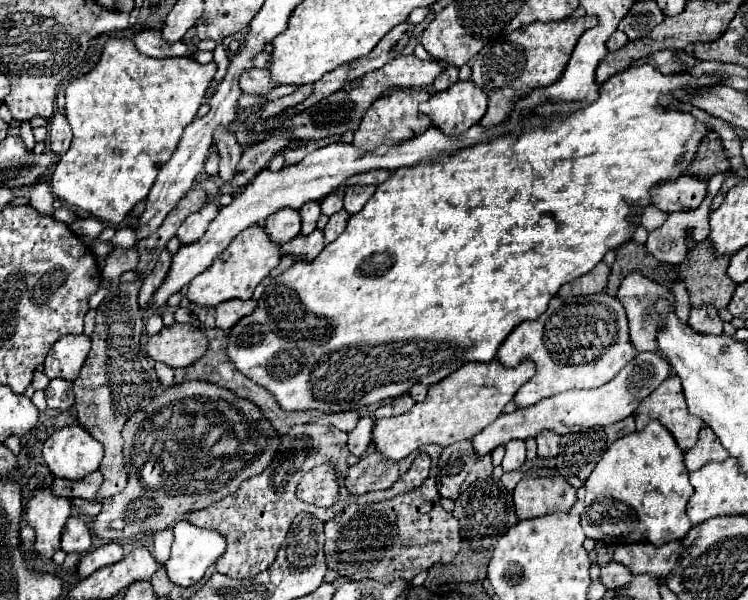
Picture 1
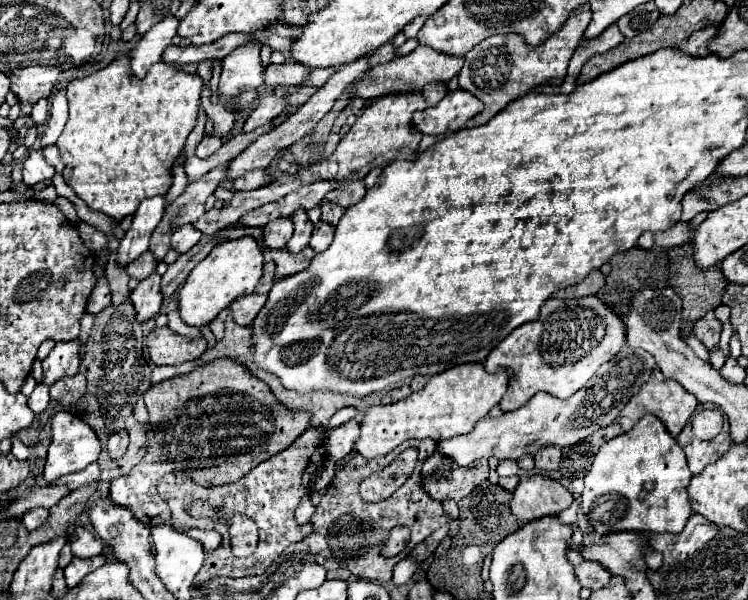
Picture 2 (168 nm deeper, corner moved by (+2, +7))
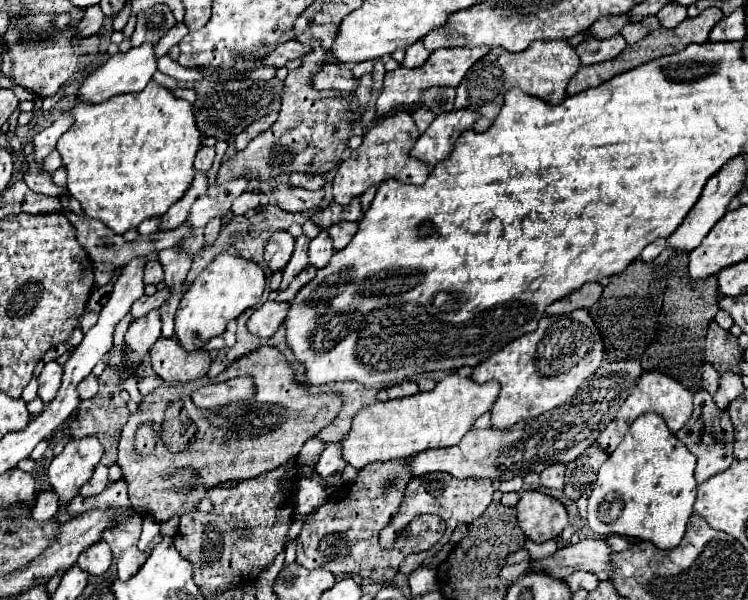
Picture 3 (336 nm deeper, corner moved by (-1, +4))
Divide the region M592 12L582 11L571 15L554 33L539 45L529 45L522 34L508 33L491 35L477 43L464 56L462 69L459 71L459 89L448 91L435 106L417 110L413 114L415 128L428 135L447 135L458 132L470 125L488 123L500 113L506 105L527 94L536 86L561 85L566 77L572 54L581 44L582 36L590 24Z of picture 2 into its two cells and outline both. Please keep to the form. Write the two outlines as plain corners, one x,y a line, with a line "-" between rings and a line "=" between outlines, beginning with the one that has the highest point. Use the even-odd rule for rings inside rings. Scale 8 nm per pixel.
591,10
571,15
558,30
535,46
529,45
526,38
518,33
491,35
474,45
466,55
463,55
464,63
458,74
460,88
478,97
484,105
482,112
474,116
472,125
488,123
506,105
538,85
561,85
566,77
570,58
581,44
591,18
=
459,88
445,93
435,106
417,110
413,114
413,122
422,134
447,135
465,129
483,109
484,105
478,97

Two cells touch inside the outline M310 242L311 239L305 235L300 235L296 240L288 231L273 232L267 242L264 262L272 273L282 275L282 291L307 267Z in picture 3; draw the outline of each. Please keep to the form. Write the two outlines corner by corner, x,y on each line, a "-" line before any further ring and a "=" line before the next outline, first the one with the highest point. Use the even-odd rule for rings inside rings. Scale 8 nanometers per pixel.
288,231
273,232
265,246
264,262
272,273
281,274
293,255
296,239
=
300,235
295,241
293,255
289,259
289,263
286,268
282,271
282,282
280,289
285,291
287,287
291,284
295,276
299,275
304,268
307,267
309,257
308,257
308,247
311,239
307,238
305,235

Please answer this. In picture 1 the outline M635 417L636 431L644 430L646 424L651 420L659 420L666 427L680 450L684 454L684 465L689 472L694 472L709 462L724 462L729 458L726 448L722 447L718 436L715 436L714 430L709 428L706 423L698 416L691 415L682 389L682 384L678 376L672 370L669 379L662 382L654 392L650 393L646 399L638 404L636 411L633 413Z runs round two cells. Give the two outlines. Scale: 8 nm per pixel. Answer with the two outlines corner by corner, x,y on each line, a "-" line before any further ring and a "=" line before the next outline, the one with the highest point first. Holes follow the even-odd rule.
673,370
670,373
669,379
662,382
654,392
650,393
650,396
642,400
641,404
638,404
633,415
635,417
636,431
644,430
646,424
649,424
651,420
659,420
670,431
670,434
674,436
676,444
678,444
678,447
682,451
689,450
695,446
703,425
702,419
699,419
698,416
691,415
688,411
681,381
=
706,423
702,425
695,446
683,451
683,454
684,465
689,472
694,472
709,462
724,462
729,458
728,451
722,447
718,436

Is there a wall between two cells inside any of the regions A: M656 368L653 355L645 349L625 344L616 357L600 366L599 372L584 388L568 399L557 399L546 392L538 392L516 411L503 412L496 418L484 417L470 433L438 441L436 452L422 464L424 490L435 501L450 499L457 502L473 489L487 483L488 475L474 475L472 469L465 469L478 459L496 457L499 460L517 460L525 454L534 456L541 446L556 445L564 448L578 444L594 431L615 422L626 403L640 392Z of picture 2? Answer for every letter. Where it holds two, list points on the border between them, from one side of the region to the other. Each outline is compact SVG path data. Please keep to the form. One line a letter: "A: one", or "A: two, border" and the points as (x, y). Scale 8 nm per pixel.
A: two, border (436, 450), (449, 456), (464, 468)

